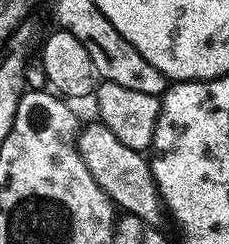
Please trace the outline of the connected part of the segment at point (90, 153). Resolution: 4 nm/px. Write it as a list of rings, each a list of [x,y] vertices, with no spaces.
[[[100,123],[89,125],[86,129],[84,126],[78,134],[77,146],[80,147],[81,158],[87,163],[87,171],[91,171],[99,187],[103,187],[118,210],[143,219],[145,225],[162,224],[161,220],[167,217],[167,210],[153,178],[150,158],[144,152],[119,143],[109,128]]]

